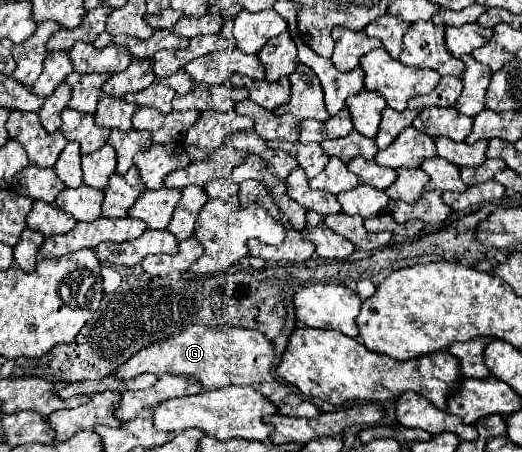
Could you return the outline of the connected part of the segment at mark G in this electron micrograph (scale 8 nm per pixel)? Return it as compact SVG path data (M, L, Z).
M190 326L180 336L166 340L164 344L152 344L142 350L138 350L128 362L118 366L116 378L130 380L138 374L182 374L196 378L204 390L220 390L230 384L234 386L252 386L258 390L266 400L270 400L278 414L286 416L304 416L304 418L318 418L318 408L302 400L300 396L292 394L292 388L284 382L280 382L272 374L274 364L274 350L272 344L266 340L264 334L258 330L246 330L246 328L232 328L232 326Z

